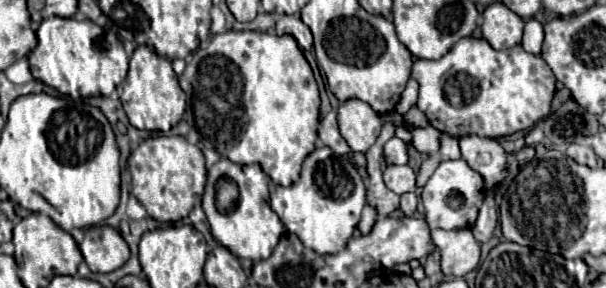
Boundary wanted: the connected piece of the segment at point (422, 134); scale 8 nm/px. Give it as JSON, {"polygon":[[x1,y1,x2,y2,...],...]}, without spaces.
{"polygon":[[414,127,412,131,412,145,418,153,436,153,440,147,440,131,434,127]]}

